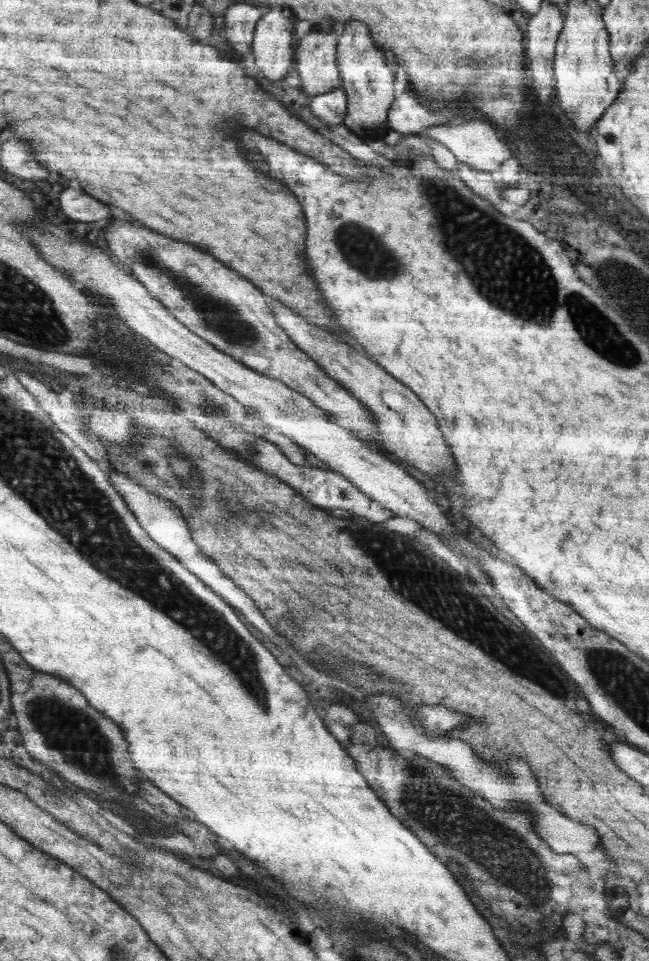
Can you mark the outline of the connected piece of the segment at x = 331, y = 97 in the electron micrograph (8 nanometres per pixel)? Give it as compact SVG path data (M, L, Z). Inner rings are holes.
M339 87L315 97L310 102L310 110L326 125L343 124L347 113L347 96Z

